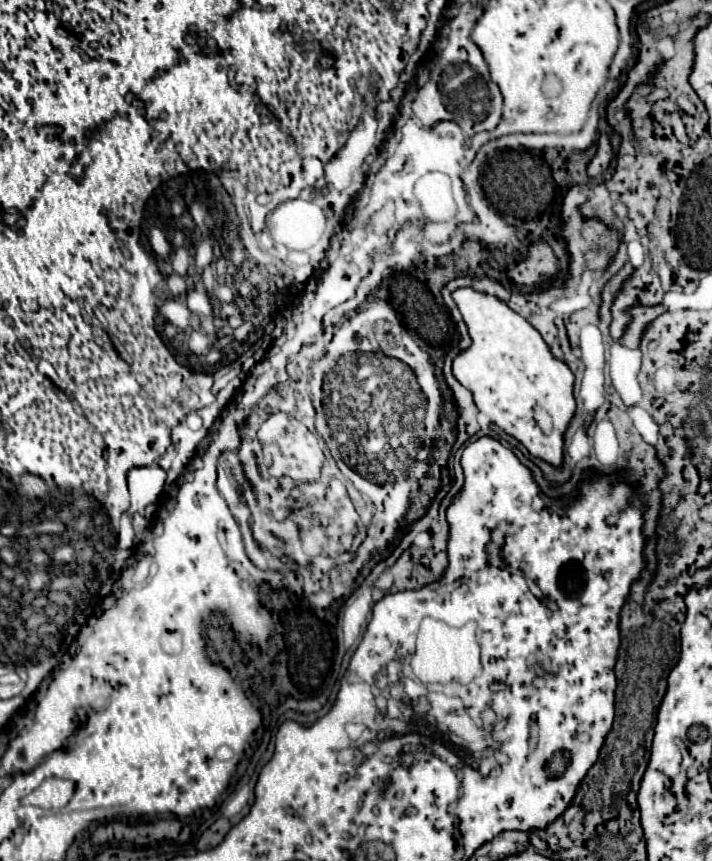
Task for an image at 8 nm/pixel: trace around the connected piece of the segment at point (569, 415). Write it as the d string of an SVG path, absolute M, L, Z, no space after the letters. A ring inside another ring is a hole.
M469 287L457 289L453 299L473 339L471 347L453 359L455 379L473 391L475 405L491 423L521 441L533 457L539 457L553 467L561 467L563 435L577 411L573 371L567 363L555 359L541 333L529 321L509 309L503 301ZM517 363L525 369L525 377L519 377Z

